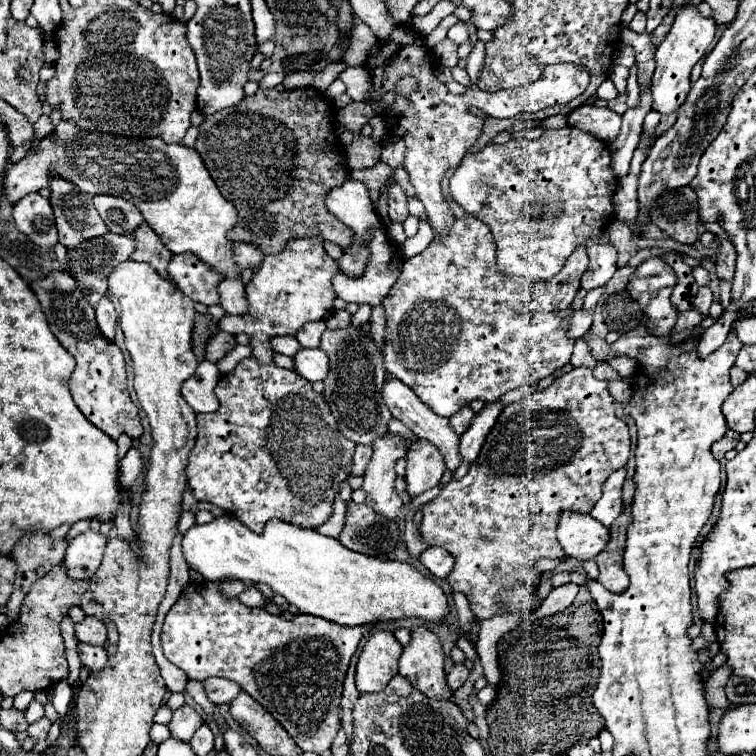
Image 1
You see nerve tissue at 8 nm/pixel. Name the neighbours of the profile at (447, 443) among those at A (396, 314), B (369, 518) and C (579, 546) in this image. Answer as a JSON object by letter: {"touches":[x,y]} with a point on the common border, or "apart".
{"A":{"touches":[418,398]},"B":"apart","C":"apart"}

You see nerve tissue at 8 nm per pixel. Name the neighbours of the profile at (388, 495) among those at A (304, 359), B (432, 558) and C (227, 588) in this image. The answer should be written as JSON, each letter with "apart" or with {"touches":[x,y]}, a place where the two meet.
{"A":"apart","B":"apart","C":"apart"}

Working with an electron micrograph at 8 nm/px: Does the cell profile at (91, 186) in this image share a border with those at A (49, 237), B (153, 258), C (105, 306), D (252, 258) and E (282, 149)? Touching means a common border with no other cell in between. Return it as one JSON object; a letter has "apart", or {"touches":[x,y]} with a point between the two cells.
{"A":{"touches":[24,196]},"B":{"touches":[159,238]},"C":"apart","D":{"touches":[233,256]},"E":{"touches":[220,192]}}

